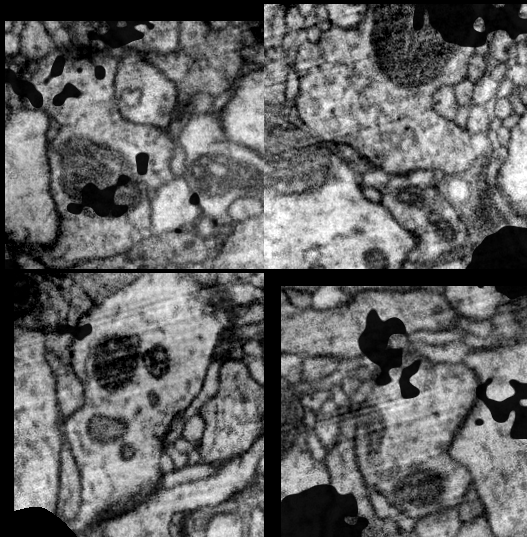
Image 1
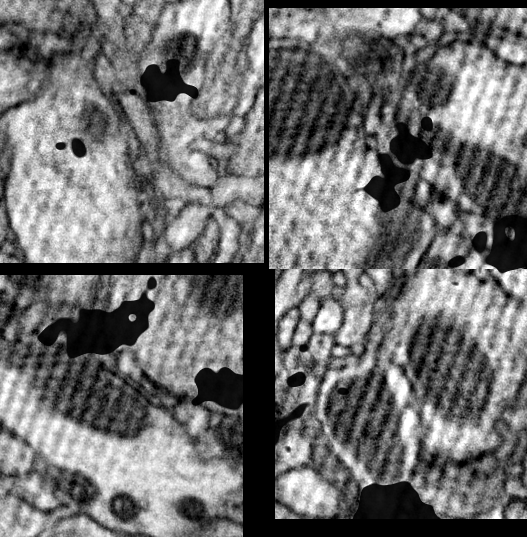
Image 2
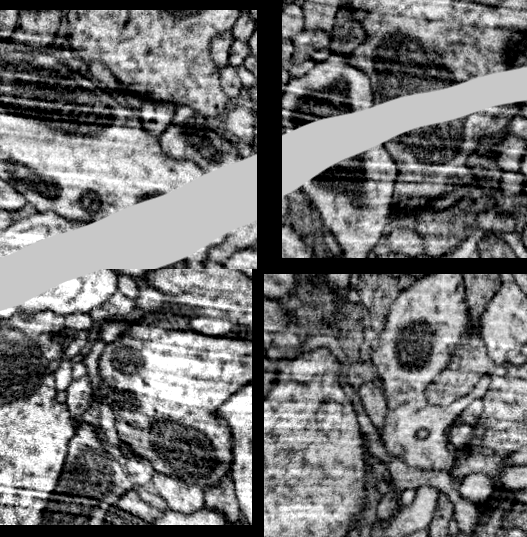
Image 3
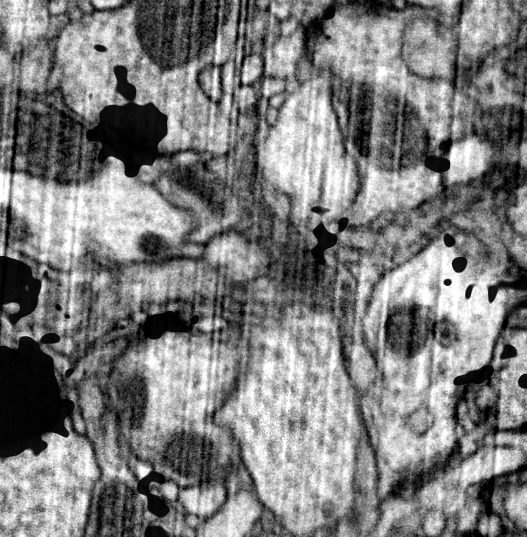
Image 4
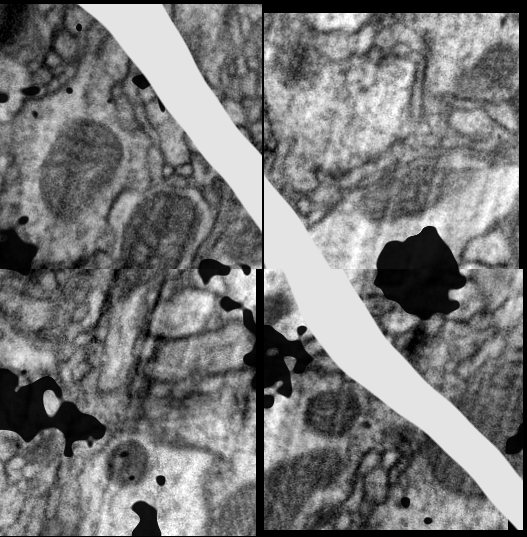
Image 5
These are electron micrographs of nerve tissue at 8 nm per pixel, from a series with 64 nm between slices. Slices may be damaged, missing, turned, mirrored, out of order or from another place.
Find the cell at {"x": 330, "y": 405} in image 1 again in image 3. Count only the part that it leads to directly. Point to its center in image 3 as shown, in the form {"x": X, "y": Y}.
{"x": 79, "y": 394}

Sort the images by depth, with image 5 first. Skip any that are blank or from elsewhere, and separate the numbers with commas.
5, 2, 3, 4, 1

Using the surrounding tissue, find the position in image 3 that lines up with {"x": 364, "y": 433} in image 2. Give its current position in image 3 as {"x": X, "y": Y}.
{"x": 341, "y": 180}

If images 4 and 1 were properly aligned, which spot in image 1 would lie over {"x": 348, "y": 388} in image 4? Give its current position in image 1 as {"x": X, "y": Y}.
{"x": 57, "y": 413}

